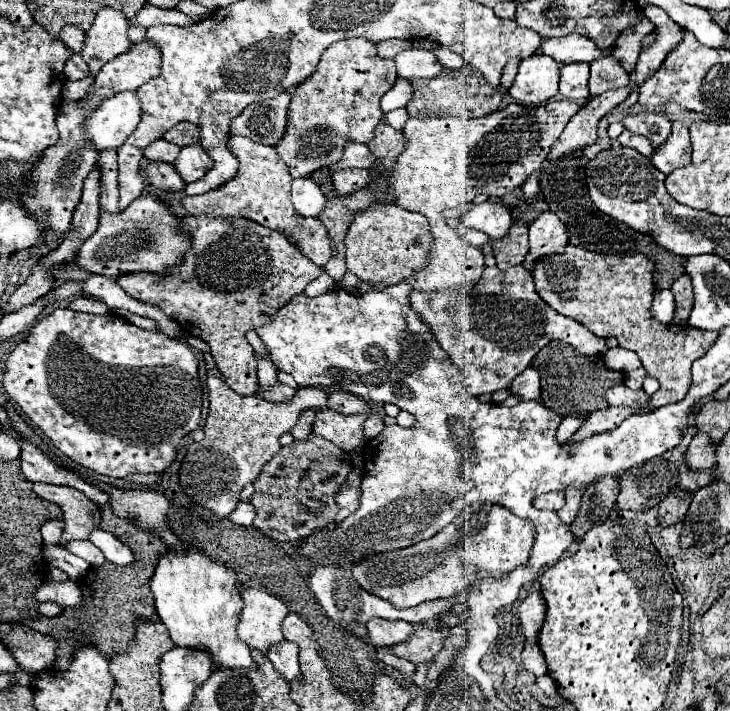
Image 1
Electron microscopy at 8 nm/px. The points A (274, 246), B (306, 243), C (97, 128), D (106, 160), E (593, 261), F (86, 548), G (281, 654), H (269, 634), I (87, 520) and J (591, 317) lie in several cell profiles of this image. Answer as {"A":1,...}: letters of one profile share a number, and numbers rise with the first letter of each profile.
{"A":1,"B":2,"C":3,"D":4,"E":5,"F":6,"G":7,"H":8,"I":9,"J":5}

